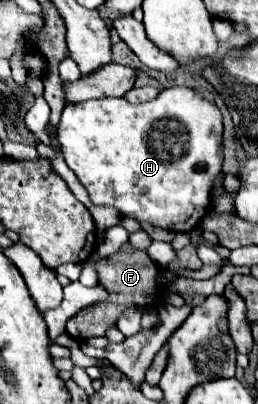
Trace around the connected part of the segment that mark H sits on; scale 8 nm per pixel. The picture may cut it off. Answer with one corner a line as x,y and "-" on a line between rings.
188,87
162,89
152,101
132,105
122,99
94,99
64,107
56,137
68,167
76,173
94,205
110,205
122,217
188,233
196,229
212,205
212,181
222,169
222,115
218,107

